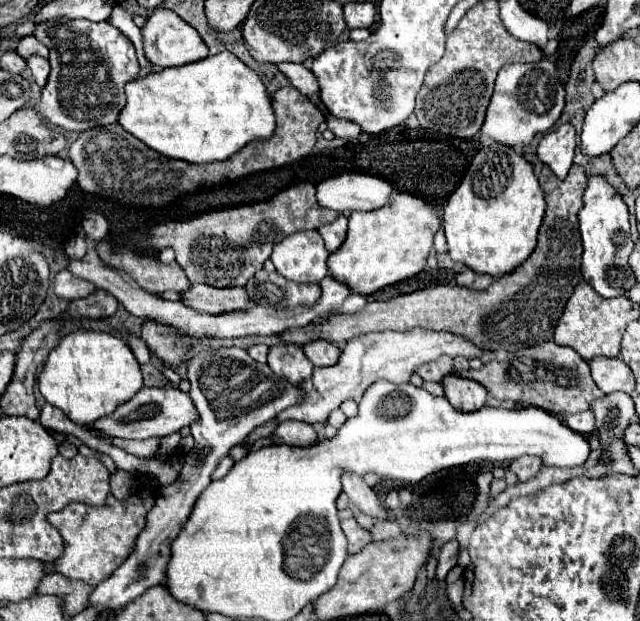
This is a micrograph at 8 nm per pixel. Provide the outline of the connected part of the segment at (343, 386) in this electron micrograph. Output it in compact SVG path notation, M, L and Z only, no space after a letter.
M425 329L381 331L381 333L365 333L361 337L355 337L353 341L347 341L345 351L337 365L315 367L313 375L299 385L301 391L305 391L305 401L301 401L301 405L293 405L285 409L273 421L267 421L265 425L257 427L253 433L249 433L249 437L241 445L235 445L229 451L229 455L233 461L241 461L247 455L247 447L253 445L257 439L273 435L275 427L281 421L295 419L295 421L305 421L305 423L325 423L329 419L329 413L337 409L345 399L361 401L365 389L373 381L387 379L391 383L407 383L419 365L427 361L435 361L441 355L449 355L449 357L463 355L467 359L475 359L475 357L481 357L481 349L473 345L471 341L465 341L465 337L453 337L451 333L435 333L435 331L425 331Z

